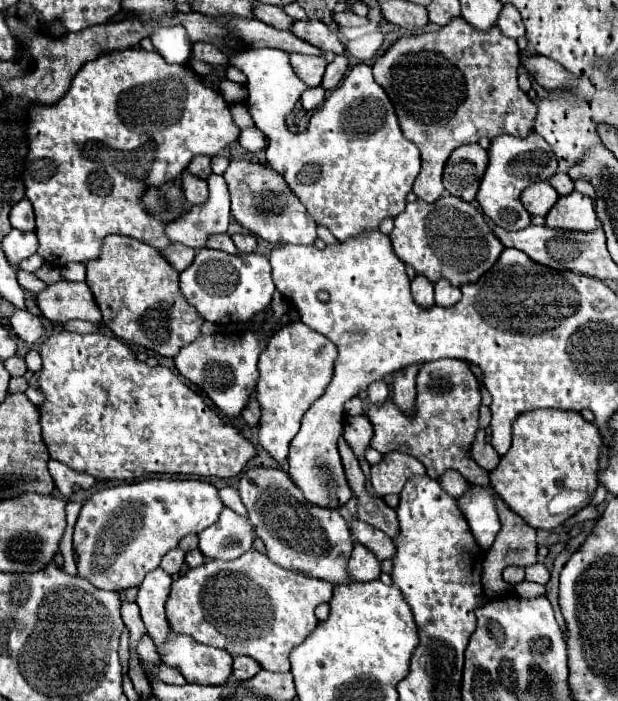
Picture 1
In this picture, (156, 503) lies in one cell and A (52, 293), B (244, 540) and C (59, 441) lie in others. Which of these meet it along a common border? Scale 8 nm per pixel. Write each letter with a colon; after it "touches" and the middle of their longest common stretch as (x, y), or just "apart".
A: apart
B: touches (211, 523)
C: touches (188, 476)

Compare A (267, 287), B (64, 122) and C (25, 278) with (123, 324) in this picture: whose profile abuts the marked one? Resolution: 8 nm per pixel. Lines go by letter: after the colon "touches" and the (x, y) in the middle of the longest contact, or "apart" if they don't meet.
A: touches (188, 301)
B: touches (122, 235)
C: apart

